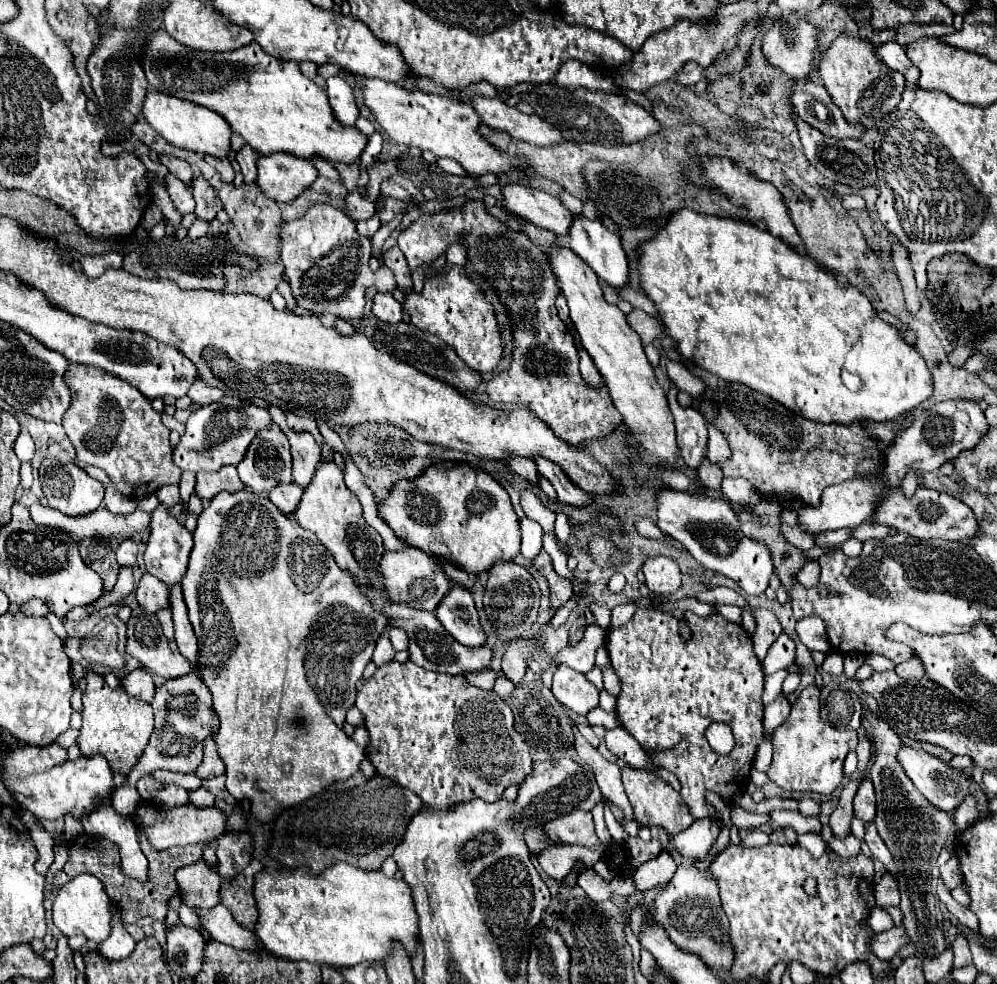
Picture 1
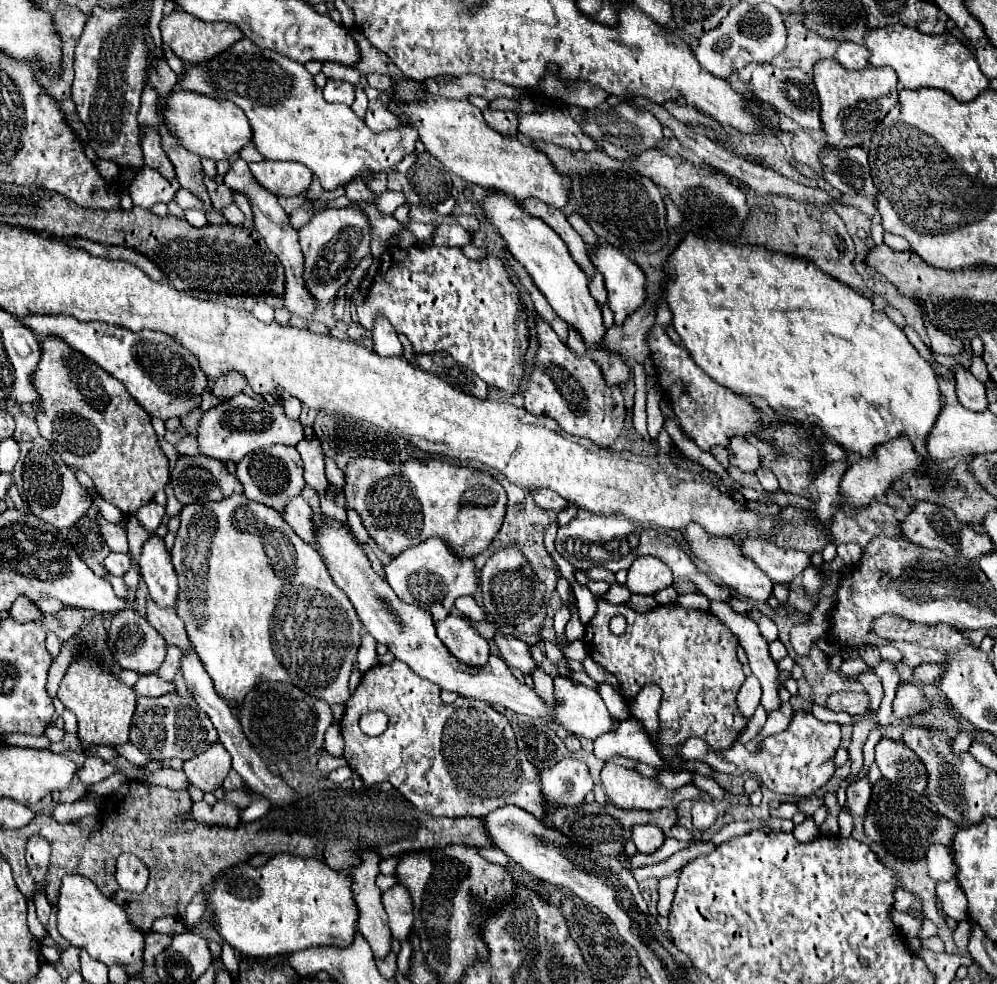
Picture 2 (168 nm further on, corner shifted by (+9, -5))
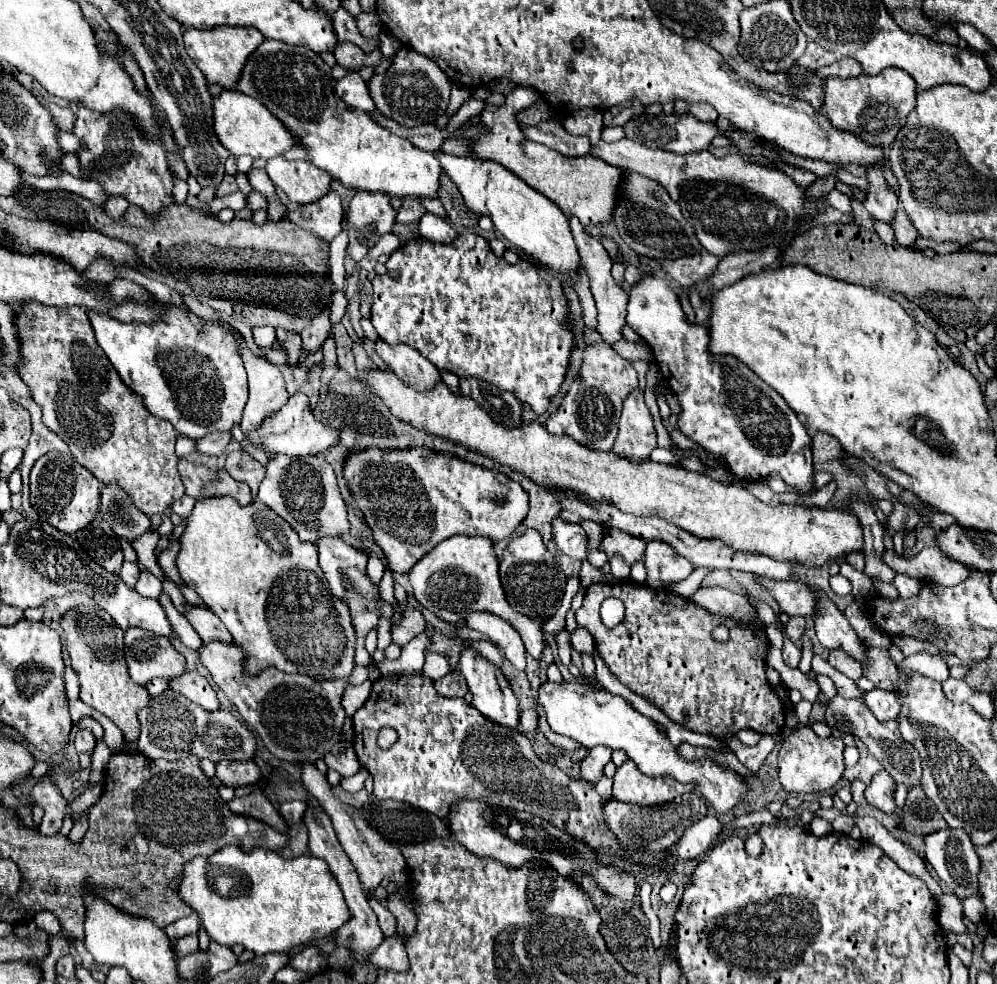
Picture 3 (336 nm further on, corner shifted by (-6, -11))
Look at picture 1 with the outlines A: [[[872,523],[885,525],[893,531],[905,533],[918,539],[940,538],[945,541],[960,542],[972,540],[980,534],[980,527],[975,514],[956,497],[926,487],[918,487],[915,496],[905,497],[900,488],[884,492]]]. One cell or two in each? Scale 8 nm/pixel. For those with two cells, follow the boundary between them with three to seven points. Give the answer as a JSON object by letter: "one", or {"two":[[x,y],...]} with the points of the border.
{"A":"one"}

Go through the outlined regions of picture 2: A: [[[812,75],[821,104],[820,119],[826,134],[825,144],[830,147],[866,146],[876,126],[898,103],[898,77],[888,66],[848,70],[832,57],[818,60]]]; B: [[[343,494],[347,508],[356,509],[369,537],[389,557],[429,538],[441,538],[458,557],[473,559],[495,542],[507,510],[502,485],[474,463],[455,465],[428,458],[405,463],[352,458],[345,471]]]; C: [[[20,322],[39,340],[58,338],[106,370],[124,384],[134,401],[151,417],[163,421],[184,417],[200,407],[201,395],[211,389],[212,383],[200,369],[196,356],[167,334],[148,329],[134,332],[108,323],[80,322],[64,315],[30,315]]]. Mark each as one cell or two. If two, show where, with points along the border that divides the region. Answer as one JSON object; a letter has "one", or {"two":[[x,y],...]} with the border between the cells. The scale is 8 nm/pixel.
{"A":"one","B":"one","C":"one"}

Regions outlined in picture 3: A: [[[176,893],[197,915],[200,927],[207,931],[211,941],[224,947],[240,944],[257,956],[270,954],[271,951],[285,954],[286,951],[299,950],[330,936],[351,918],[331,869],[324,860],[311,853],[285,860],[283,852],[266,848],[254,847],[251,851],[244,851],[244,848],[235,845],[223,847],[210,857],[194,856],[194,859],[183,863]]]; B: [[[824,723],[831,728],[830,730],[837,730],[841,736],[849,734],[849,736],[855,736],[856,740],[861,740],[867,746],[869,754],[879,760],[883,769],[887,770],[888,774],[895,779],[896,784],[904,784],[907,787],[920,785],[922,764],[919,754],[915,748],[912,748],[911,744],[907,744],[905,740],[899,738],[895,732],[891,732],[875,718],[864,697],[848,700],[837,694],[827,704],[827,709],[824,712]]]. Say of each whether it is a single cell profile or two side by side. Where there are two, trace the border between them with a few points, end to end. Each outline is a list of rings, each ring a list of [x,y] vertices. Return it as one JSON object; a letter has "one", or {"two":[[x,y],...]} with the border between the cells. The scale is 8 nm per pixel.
{"A":"one","B":"one"}

